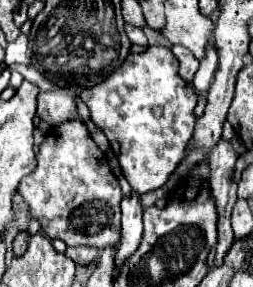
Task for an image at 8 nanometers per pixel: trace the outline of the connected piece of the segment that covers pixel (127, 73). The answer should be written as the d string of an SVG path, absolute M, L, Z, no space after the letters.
M148 46L148 50L142 54L130 54L124 60L124 64L112 72L112 76L84 90L80 98L90 108L96 126L106 134L112 152L116 154L118 150L118 162L122 174L132 186L132 190L138 194L146 194L162 188L170 178L170 174L176 170L176 166L184 160L184 150L188 146L188 140L192 138L196 124L196 114L194 114L196 92L188 82L184 82L178 76L178 60L170 52L170 48Z

